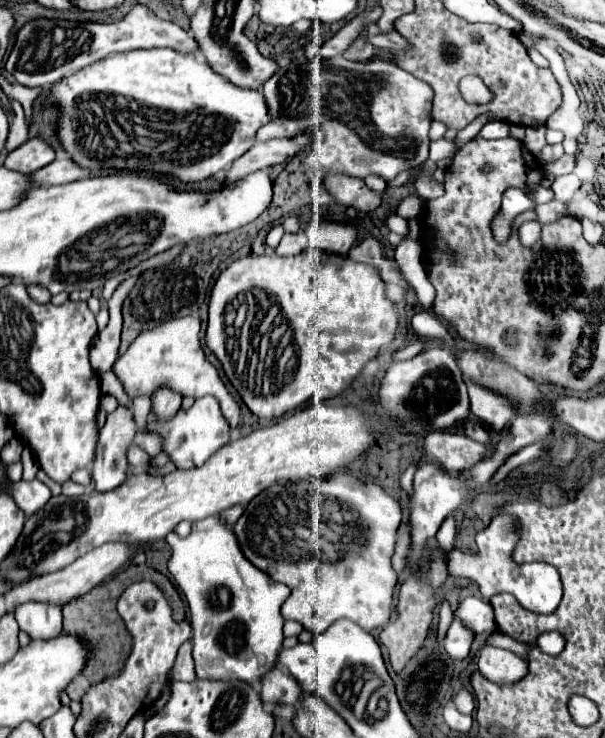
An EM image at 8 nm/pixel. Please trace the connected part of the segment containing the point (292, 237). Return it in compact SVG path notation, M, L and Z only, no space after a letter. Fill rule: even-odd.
M302 231L300 233L284 233L276 253L278 255L296 255L296 253L306 249L306 243L308 243L308 239Z

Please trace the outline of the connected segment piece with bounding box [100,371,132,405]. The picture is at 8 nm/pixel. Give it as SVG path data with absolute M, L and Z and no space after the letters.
M102 373L100 375L100 385L102 385L102 393L108 393L108 395L114 395L118 399L118 403L122 405L132 405L132 401L128 399L122 383L114 377L114 373Z

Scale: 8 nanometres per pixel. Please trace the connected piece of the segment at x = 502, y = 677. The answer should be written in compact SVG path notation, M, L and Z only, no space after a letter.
M486 645L480 651L478 669L484 677L488 677L494 683L508 683L508 681L512 683L512 681L524 677L528 663L512 651Z

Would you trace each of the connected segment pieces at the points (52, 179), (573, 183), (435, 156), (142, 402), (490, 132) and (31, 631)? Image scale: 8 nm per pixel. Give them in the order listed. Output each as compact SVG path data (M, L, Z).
M56 157L54 163L34 171L30 177L34 177L36 185L62 185L62 183L76 181L76 179L80 179L84 175L88 175L88 169L80 169L68 157Z
M570 173L570 175L556 177L556 181L552 185L552 191L554 191L554 195L556 195L558 201L568 203L574 197L574 193L580 189L580 185L582 185L582 181L574 173Z
M438 139L434 143L430 143L430 159L432 161L440 161L446 157L452 157L456 153L454 141L446 141L446 139Z
M138 396L133 399L134 420L140 433L146 433L146 418L151 411L151 399L148 396Z
M490 121L482 127L480 137L484 139L500 139L500 137L508 137L510 135L510 125L506 125L504 121Z
M24 603L14 611L20 631L28 633L30 639L54 639L62 633L62 613L58 605L48 603Z

